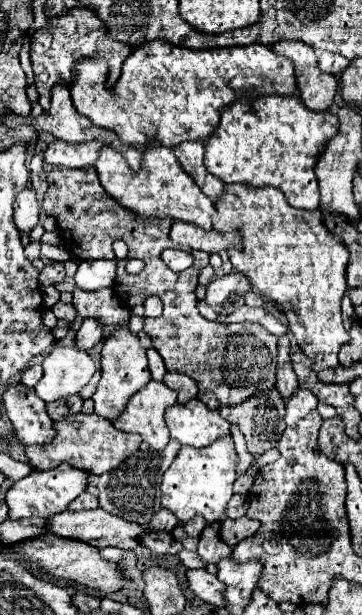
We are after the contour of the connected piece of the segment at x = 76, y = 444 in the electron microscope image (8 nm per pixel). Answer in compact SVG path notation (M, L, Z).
M71 414L59 422L55 422L57 438L51 442L51 446L39 446L25 450L29 462L35 466L35 470L51 470L59 466L61 462L67 462L69 466L75 466L79 470L87 470L93 474L103 474L119 466L123 460L127 460L131 454L139 450L141 438L139 434L127 434L119 432L111 422L107 422L99 414Z

